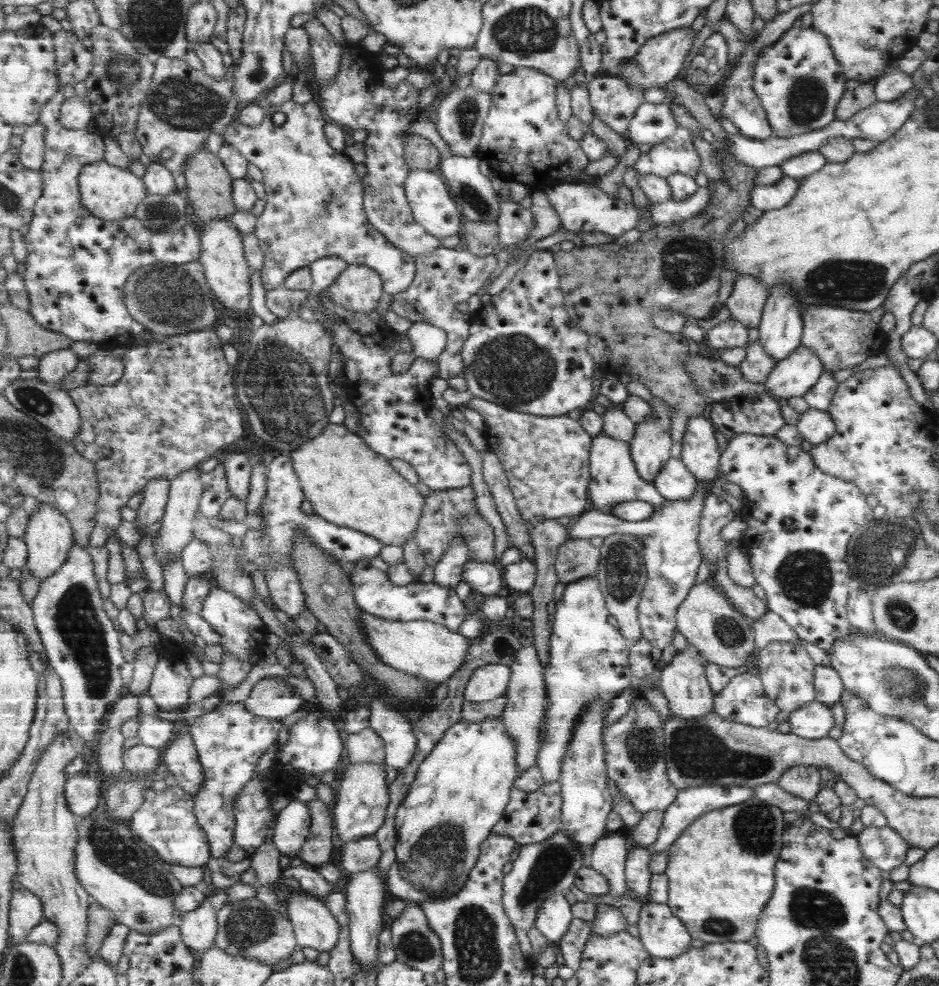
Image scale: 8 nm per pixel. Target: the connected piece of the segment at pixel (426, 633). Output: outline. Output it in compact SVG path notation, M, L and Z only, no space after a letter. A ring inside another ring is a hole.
M365 612L362 621L370 643L386 663L423 677L433 685L448 683L448 680L466 664L466 658L472 650L473 639L444 624L429 620L394 622Z

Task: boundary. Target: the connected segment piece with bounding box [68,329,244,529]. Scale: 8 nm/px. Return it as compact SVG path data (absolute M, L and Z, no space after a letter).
M212 329L188 332L187 334L176 336L160 336L157 334L154 342L128 350L124 357L124 362L126 367L125 378L122 381L118 381L114 386L98 386L89 383L68 391L73 400L77 402L77 406L81 409L82 421L84 421L84 424L82 424L82 434L78 436L77 440L74 440L75 447L88 458L87 460L94 462L99 473L101 500L99 503L98 522L104 528L116 527L118 529L125 526L122 507L130 502L130 498L134 494L138 494L138 492L143 493L150 482L163 479L170 482L177 480L183 473L201 468L205 461L221 455L230 444L238 442L244 436L244 418L242 418L242 412L240 412L238 400L236 400L236 368L229 364L222 340Z

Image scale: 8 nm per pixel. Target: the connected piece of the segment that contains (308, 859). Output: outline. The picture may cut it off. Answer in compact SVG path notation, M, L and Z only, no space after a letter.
M316 798L309 803L310 809L313 810L313 834L309 838L309 842L305 845L301 853L301 859L306 865L319 869L334 858L334 822L332 812L330 812L331 804Z

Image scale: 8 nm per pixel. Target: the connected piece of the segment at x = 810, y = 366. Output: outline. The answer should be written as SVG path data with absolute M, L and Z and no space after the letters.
M798 346L788 359L775 364L766 379L765 390L770 397L786 403L790 398L804 397L806 392L809 392L810 388L818 382L823 372L822 362L814 355L814 352L811 352L811 348Z

